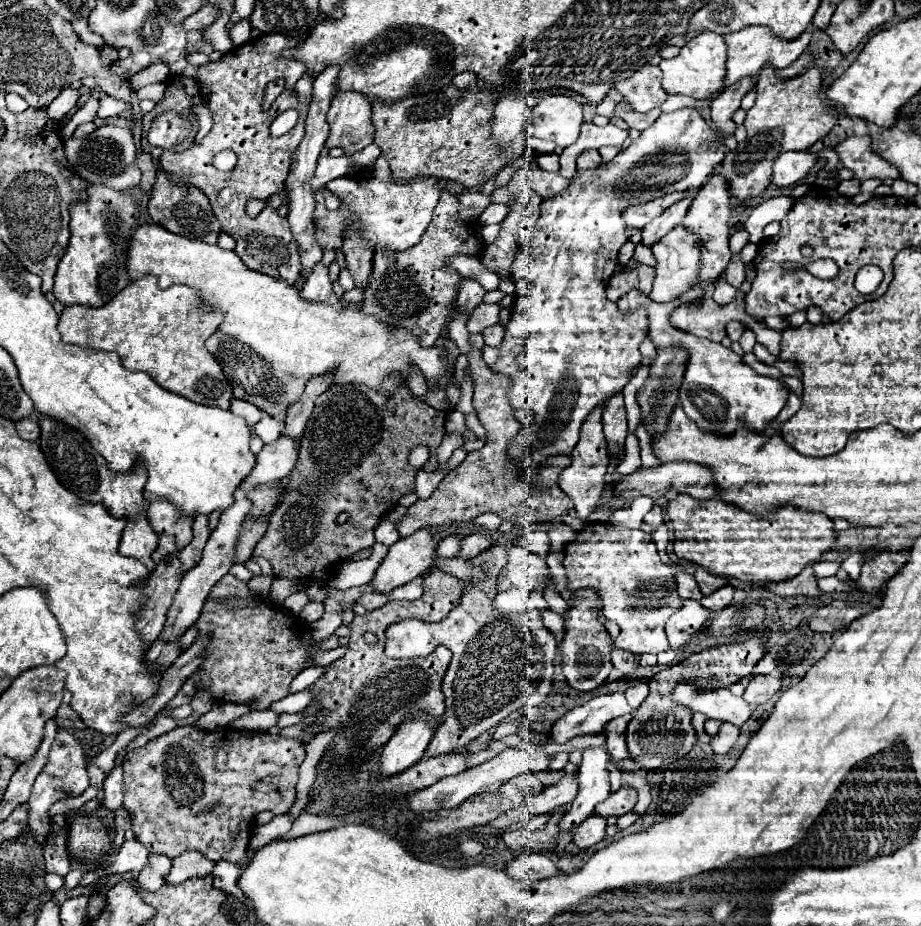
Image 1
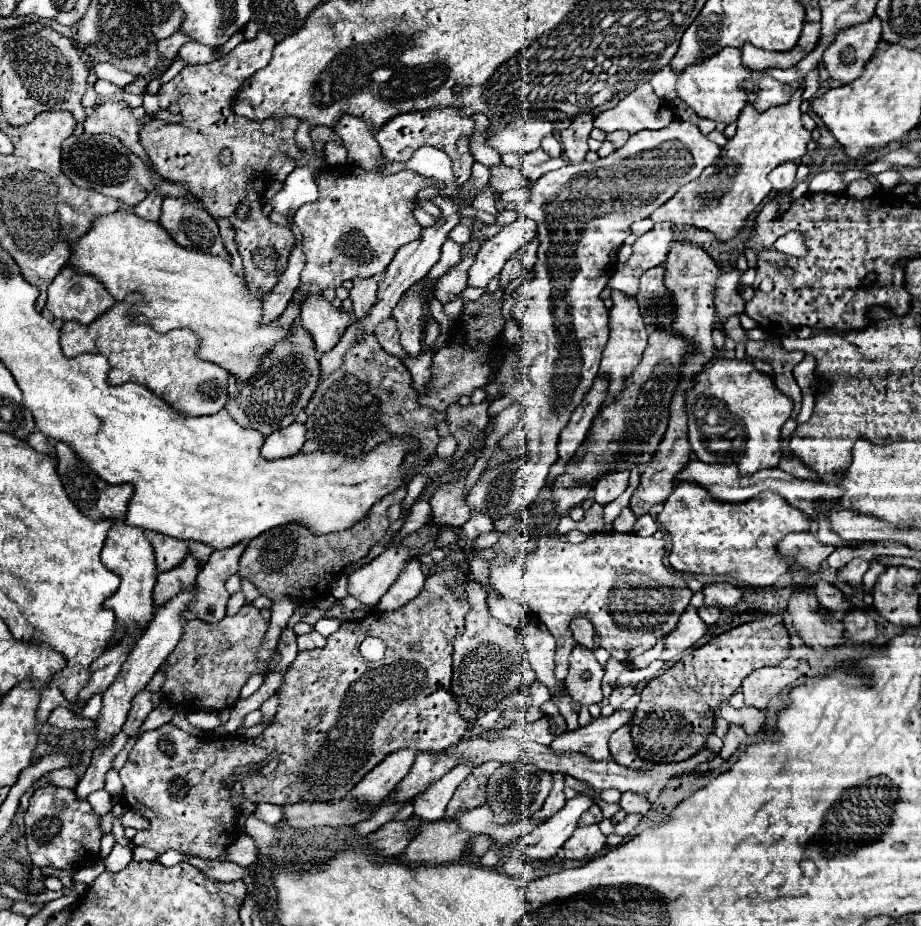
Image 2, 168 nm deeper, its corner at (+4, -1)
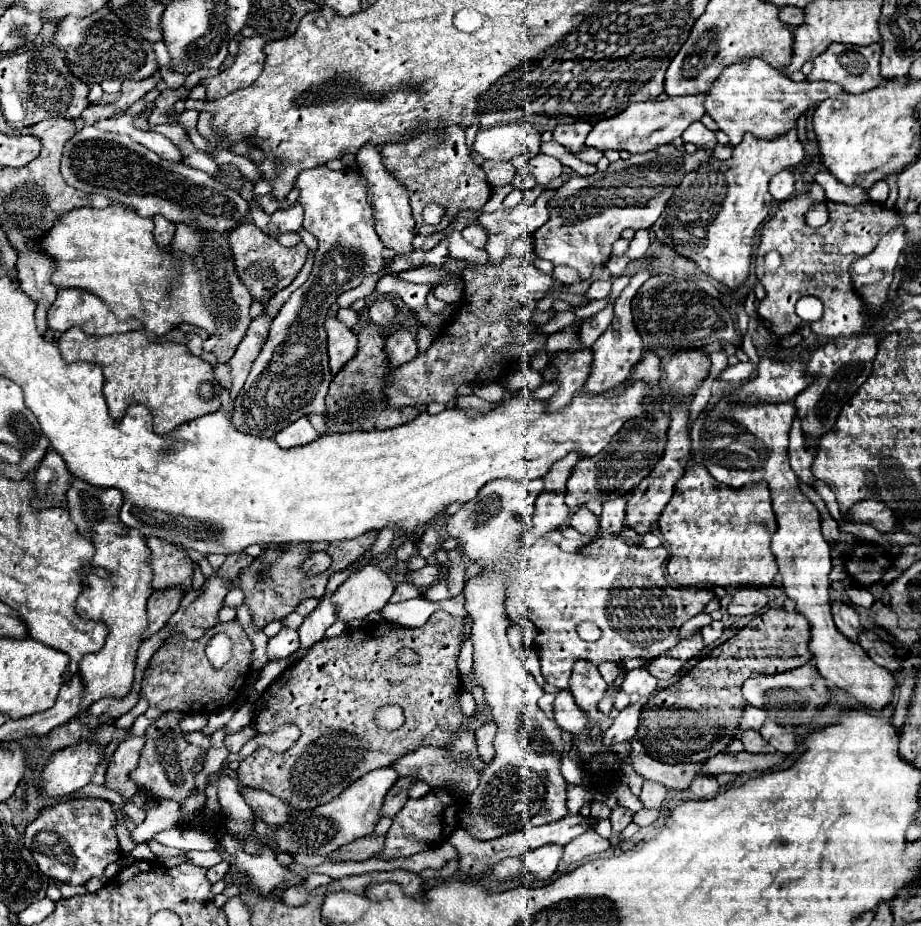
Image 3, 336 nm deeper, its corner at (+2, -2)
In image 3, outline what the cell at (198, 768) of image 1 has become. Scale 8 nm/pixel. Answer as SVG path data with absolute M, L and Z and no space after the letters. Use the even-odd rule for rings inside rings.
M163 713L145 733L145 747L141 751L139 765L131 771L129 779L137 785L137 793L147 799L169 799L183 803L187 797L197 795L195 763L199 761L203 765L207 761L207 751L185 739L185 733L179 729L181 717L183 713Z

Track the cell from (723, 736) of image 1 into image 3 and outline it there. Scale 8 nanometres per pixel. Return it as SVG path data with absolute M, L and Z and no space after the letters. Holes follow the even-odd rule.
M747 729L741 735L743 747L747 753L775 753L775 747L769 745L755 729Z

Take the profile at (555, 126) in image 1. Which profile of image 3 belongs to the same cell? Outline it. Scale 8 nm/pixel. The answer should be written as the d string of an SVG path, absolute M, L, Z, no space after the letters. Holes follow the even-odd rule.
M511 123L477 133L473 149L485 159L509 161L519 153L535 157L541 149L541 133L529 123Z

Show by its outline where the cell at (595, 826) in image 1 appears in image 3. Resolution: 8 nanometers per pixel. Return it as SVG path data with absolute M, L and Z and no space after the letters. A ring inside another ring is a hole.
M589 829L587 833L583 833L581 837L577 837L575 841L571 841L567 847L565 847L565 853L563 853L563 861L565 863L577 863L577 861L583 861L587 859L589 855L595 855L595 853L603 853L611 847L611 843L607 839L603 839L601 835L595 833L595 829Z

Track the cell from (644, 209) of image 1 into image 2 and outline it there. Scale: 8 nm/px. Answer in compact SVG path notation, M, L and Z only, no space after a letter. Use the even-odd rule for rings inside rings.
M803 90L793 94L789 104L773 106L767 112L757 112L755 108L747 106L737 120L737 132L735 132L733 140L729 140L727 146L721 150L721 156L717 158L715 166L709 166L693 184L685 184L685 188L679 188L677 194L669 202L665 202L661 208L657 208L657 212L653 212L651 218L655 222L673 222L673 224L687 224L687 226L711 230L719 242L733 240L737 236L737 232L747 224L749 216L771 194L771 186L767 180L769 172L783 162L801 160L807 152L807 142L811 140L811 132L805 130L801 124L801 110L799 110L801 92Z

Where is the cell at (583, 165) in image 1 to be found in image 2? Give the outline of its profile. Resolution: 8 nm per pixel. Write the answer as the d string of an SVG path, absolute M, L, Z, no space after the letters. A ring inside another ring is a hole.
M579 114L571 120L571 124L565 130L561 130L563 150L573 164L585 160L585 154L589 152L587 138L591 134L591 128L593 128L593 116L591 114Z

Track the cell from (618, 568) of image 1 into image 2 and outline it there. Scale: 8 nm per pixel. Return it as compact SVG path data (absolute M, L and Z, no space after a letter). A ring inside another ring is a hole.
M587 536L581 544L539 538L533 552L517 556L513 562L507 562L497 570L493 568L491 572L493 588L509 600L515 600L515 592L521 594L525 586L541 580L543 592L527 594L523 604L557 640L555 676L559 680L567 676L567 658L575 648L573 632L569 628L571 620L581 616L587 618L593 624L595 634L601 638L601 648L608 650L618 661L632 662L677 626L691 602L693 592L683 580L683 574L665 568L661 546L651 540L645 546L631 548L631 544L623 544L623 540L615 542L615 538L619 536Z

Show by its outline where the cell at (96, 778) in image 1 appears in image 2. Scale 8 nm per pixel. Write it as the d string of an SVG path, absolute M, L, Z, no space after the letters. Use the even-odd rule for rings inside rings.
M105 790L93 792L87 800L91 802L93 810L95 810L99 816L107 816L107 814L111 812L111 796L109 796Z

